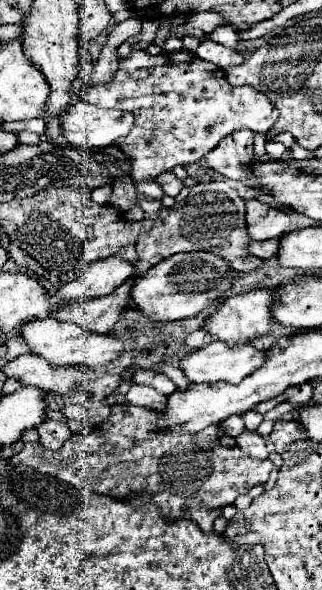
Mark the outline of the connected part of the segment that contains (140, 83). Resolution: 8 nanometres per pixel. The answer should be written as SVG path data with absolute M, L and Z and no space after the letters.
M132 50L120 60L110 82L84 86L80 98L102 108L134 114L134 128L114 144L128 156L134 182L154 180L160 172L168 172L174 166L198 162L236 128L264 134L280 116L264 92L252 86L234 88L226 80L224 70L183 50L156 56L144 50Z

